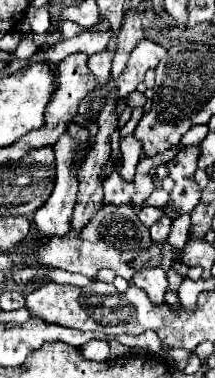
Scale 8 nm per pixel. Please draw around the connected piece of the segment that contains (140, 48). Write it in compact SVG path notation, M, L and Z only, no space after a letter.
M143 39L133 51L131 51L131 57L129 57L127 67L123 71L123 75L117 79L117 81L111 81L107 85L107 91L103 89L103 97L113 89L113 85L119 87L119 97L127 97L131 91L135 91L135 87L143 81L145 73L149 69L155 69L157 63L167 55L167 49L149 41L149 39Z

